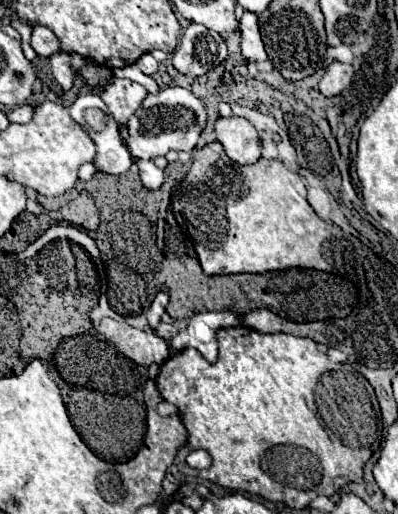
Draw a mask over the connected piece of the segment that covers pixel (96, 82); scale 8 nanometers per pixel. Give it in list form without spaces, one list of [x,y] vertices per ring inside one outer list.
[[[90,66],[90,68],[82,68],[78,74],[86,80],[86,84],[92,84],[92,86],[100,88],[102,82],[106,82],[106,78],[110,76],[110,70],[108,70],[108,68],[100,68],[100,70],[96,70],[96,68]]]

